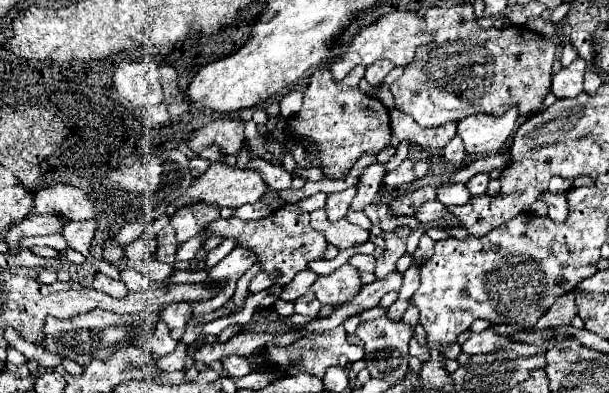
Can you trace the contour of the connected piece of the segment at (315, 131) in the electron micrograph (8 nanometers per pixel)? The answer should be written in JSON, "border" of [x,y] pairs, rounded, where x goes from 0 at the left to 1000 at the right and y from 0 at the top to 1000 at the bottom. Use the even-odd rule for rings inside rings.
{"border":[[[583,170],[563,206],[550,211],[540,176],[521,176],[511,191],[511,211],[498,242],[498,272],[491,288],[471,303],[468,338],[481,359],[514,354],[527,379],[527,430],[537,455],[563,455],[596,389],[619,394],[642,364],[642,323],[632,267],[589,232],[589,201],[599,170]]]}

